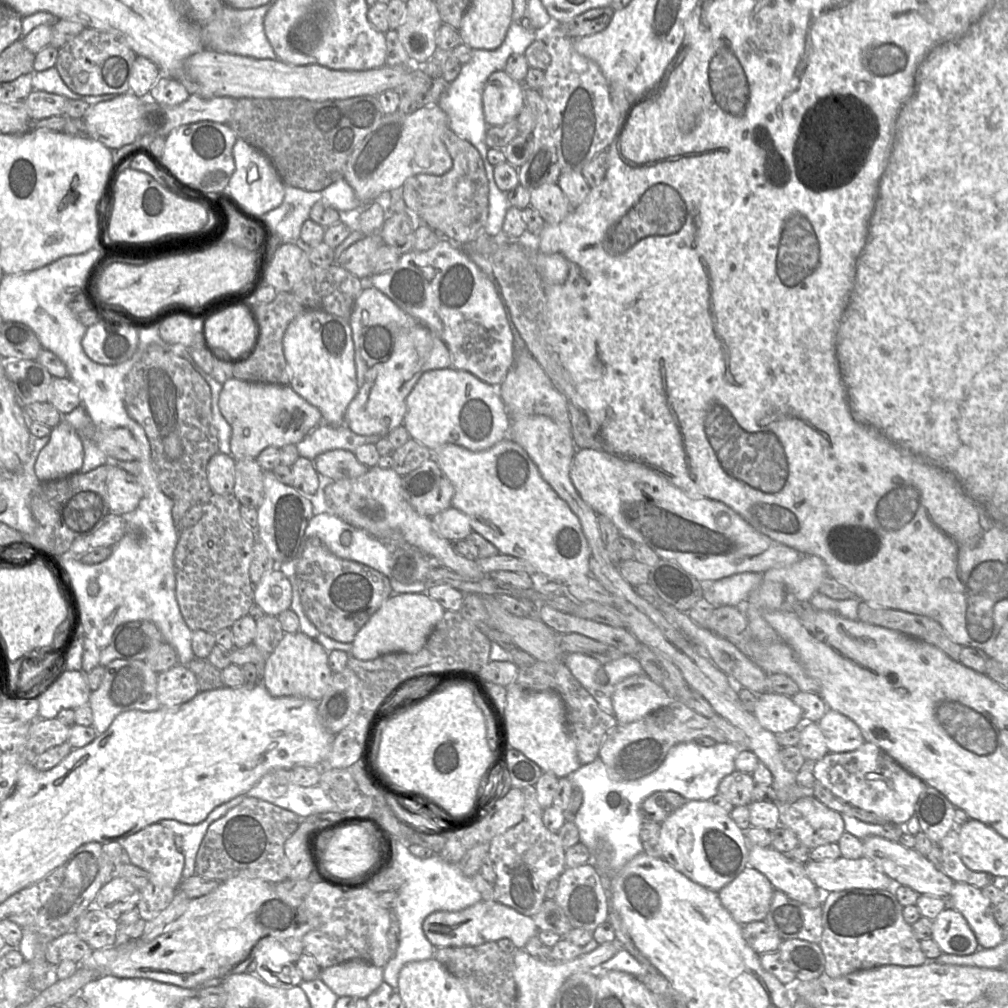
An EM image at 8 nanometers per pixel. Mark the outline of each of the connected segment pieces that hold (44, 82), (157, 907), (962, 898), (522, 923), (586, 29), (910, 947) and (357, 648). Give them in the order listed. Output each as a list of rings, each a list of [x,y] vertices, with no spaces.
[[[55,66],[33,73],[32,88],[33,90],[62,95],[68,99],[84,101],[90,105],[97,104],[101,101],[111,100],[116,96],[114,94],[96,96],[77,94],[65,85]]]
[[[156,823],[132,834],[122,842],[130,863],[148,873],[148,883],[140,890],[140,899],[136,906],[140,918],[146,922],[156,918],[171,903],[182,881],[184,856],[175,846],[174,835],[171,830]]]
[[[955,882],[948,898],[949,906],[960,912],[973,930],[979,948],[994,948],[1006,938],[993,915],[993,904],[982,890],[964,882]]]
[[[481,900],[460,911],[436,911],[428,915],[422,924],[423,932],[435,948],[478,946],[497,942],[502,938],[511,940],[517,949],[524,949],[539,929],[530,916],[497,901]]]
[[[611,6],[590,9],[568,22],[560,23],[560,29],[571,38],[593,35],[603,31],[610,23],[615,10]]]
[[[849,889],[824,893],[822,904],[823,933],[820,947],[825,957],[825,973],[837,978],[852,972],[883,965],[919,966],[928,961],[912,927],[903,917],[903,906],[893,890]]]
[[[393,593],[358,631],[349,655],[359,660],[373,660],[390,653],[418,653],[445,611],[427,593]]]

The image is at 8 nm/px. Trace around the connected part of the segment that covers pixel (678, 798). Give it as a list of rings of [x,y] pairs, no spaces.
[[[658,791],[649,795],[641,804],[643,822],[664,822],[688,800],[677,792]]]

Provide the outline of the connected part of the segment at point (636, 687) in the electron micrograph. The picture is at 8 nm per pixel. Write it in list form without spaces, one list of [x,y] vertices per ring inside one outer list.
[[[633,675],[619,682],[612,695],[614,716],[620,725],[635,722],[673,700],[647,675]]]

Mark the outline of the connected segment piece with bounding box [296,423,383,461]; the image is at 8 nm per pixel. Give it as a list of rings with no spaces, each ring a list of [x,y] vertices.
[[[321,423],[316,426],[302,441],[296,444],[299,456],[314,460],[318,455],[336,449],[354,452],[364,444],[376,444],[381,438],[378,435],[362,436],[351,431],[347,426],[331,426]]]

